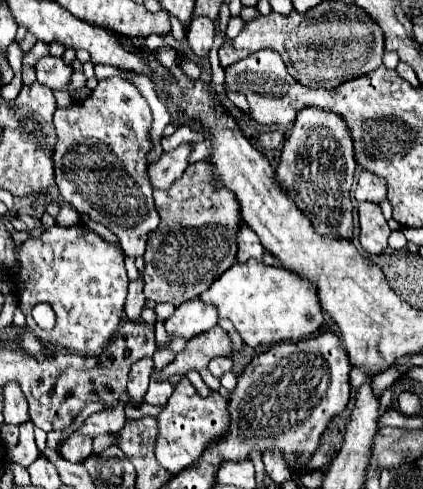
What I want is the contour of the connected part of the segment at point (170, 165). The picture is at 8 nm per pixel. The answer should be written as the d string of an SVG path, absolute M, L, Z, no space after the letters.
M190 143L180 145L178 149L170 153L162 153L162 157L156 163L150 163L148 177L152 183L152 189L168 191L174 181L178 181L188 167L188 155L190 155Z

